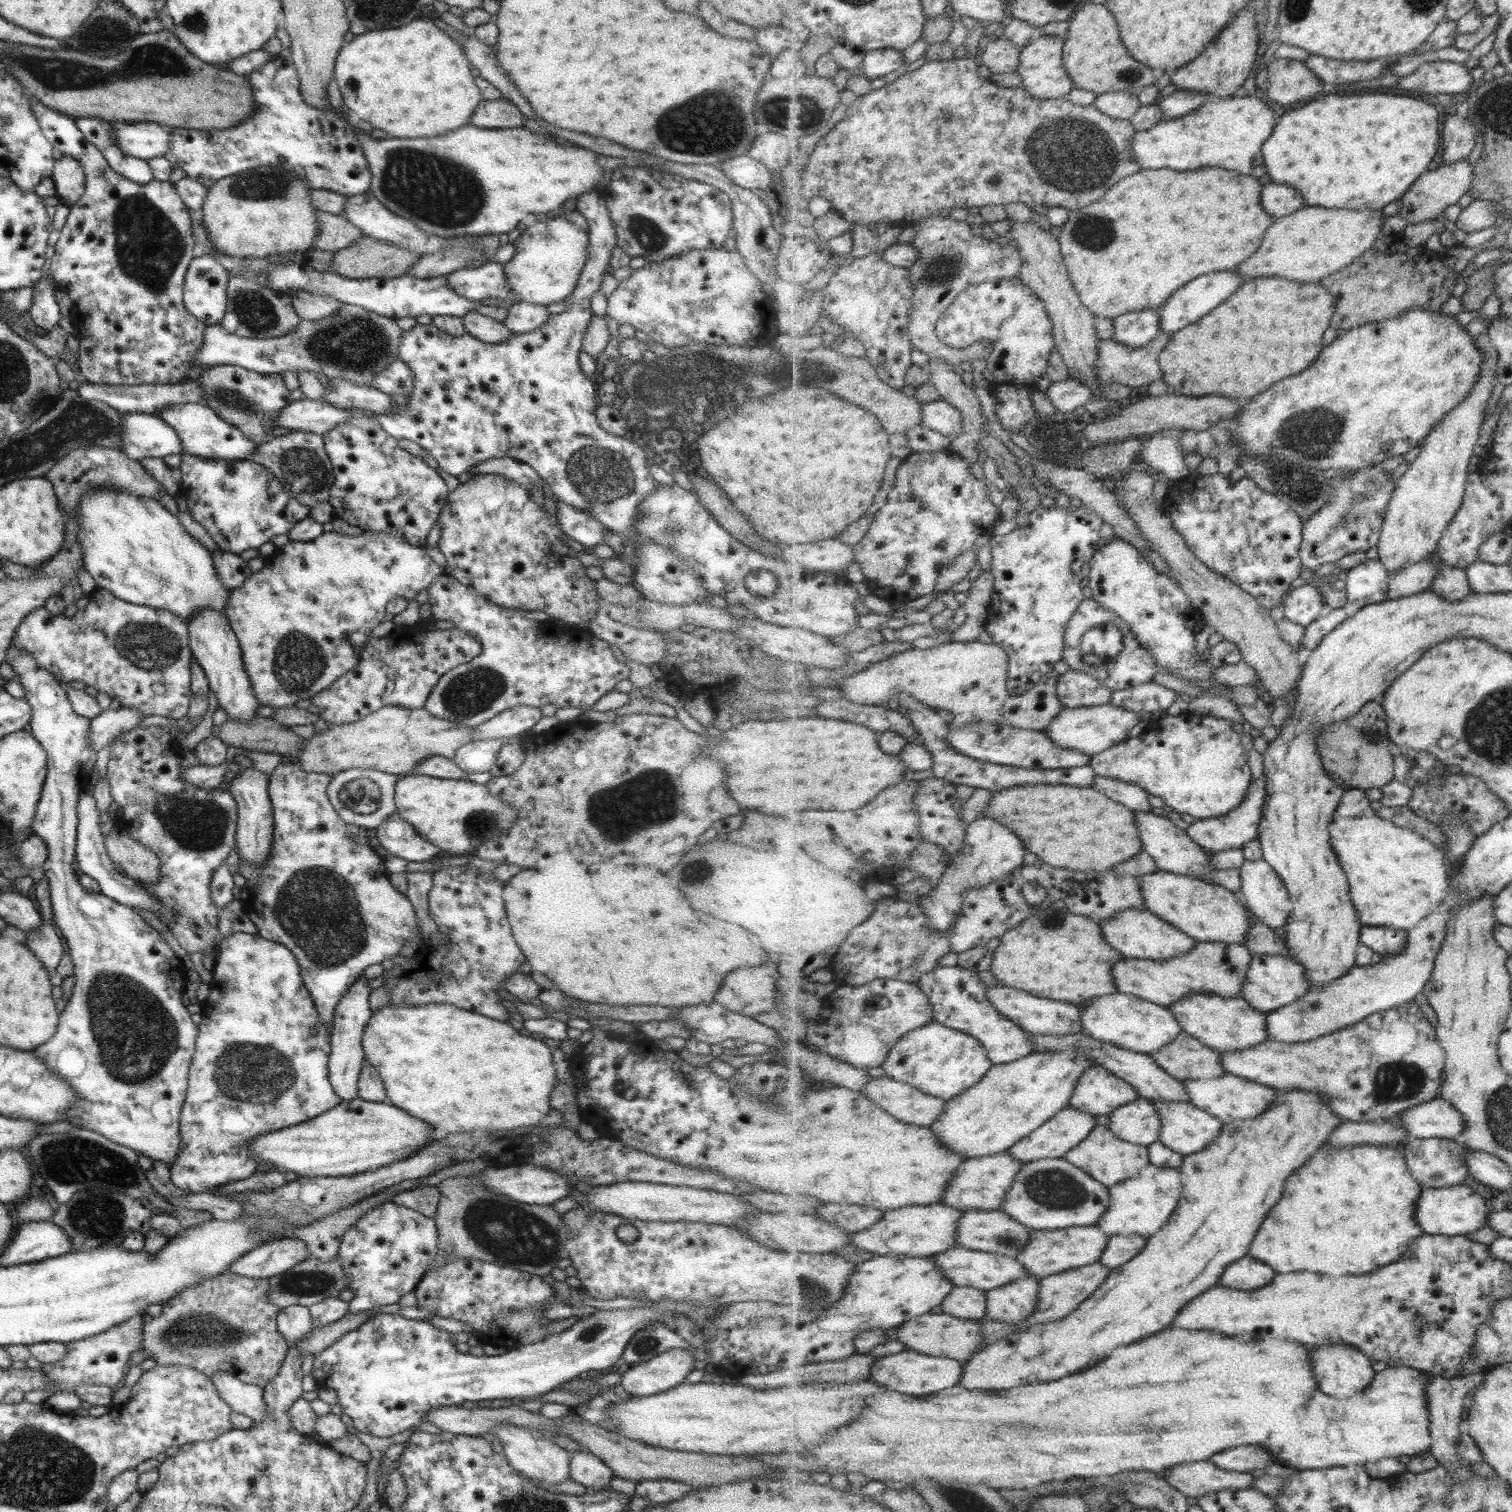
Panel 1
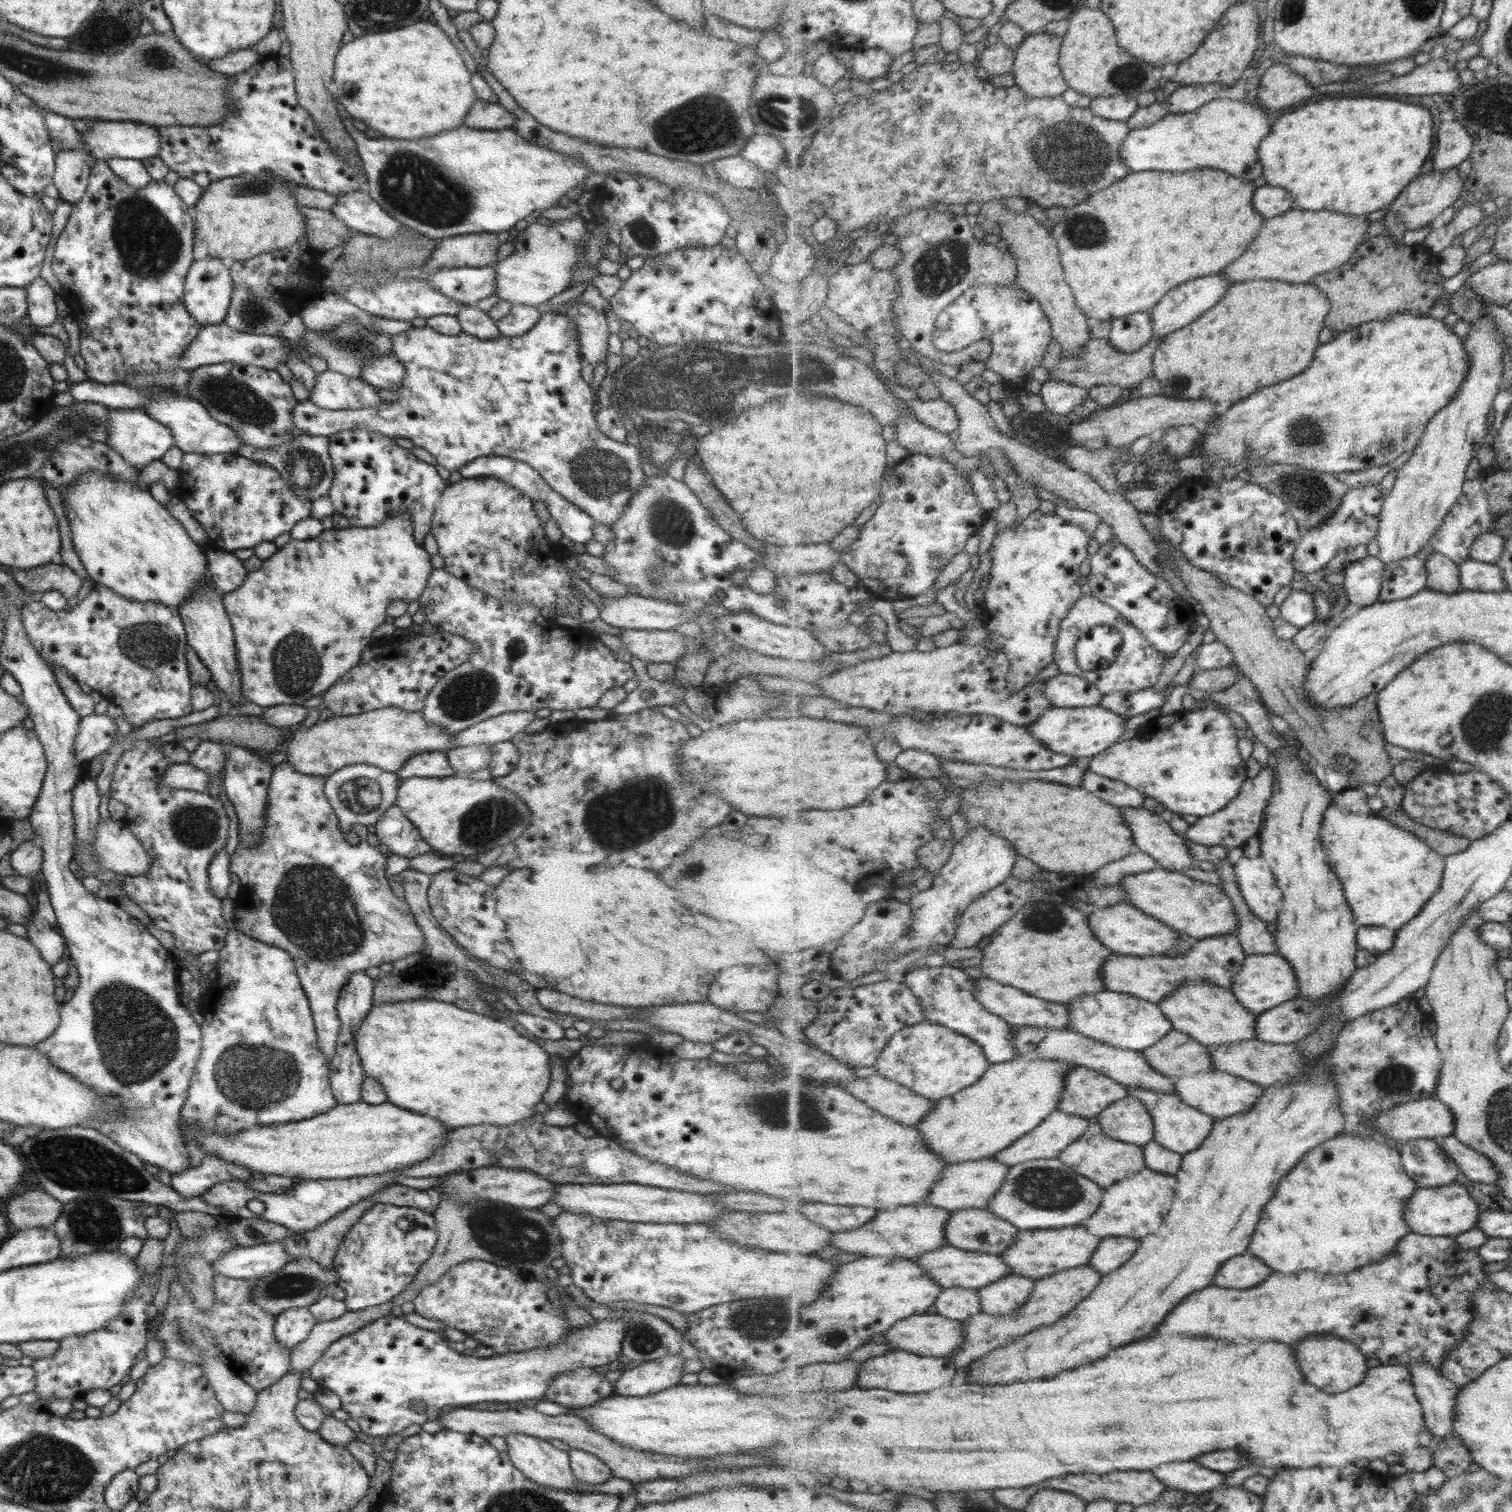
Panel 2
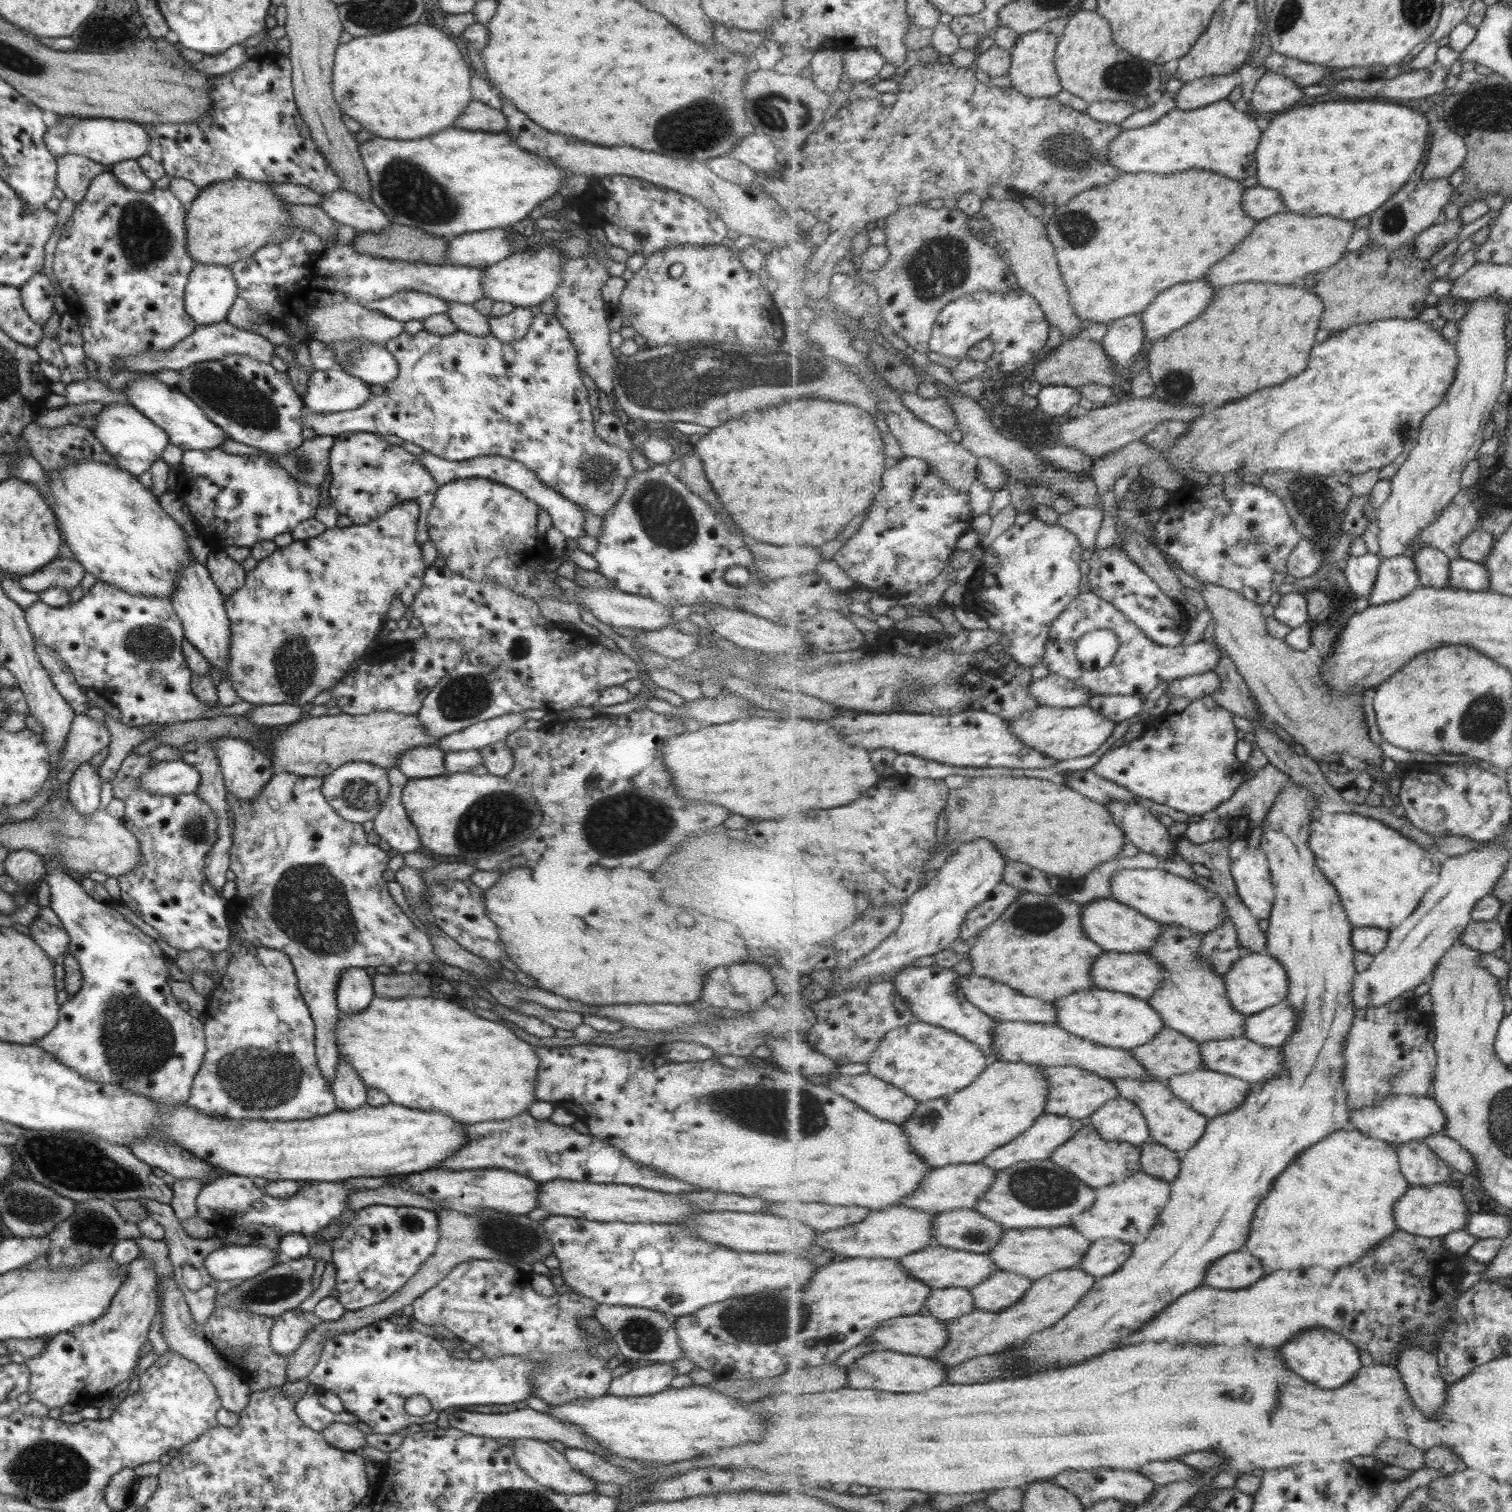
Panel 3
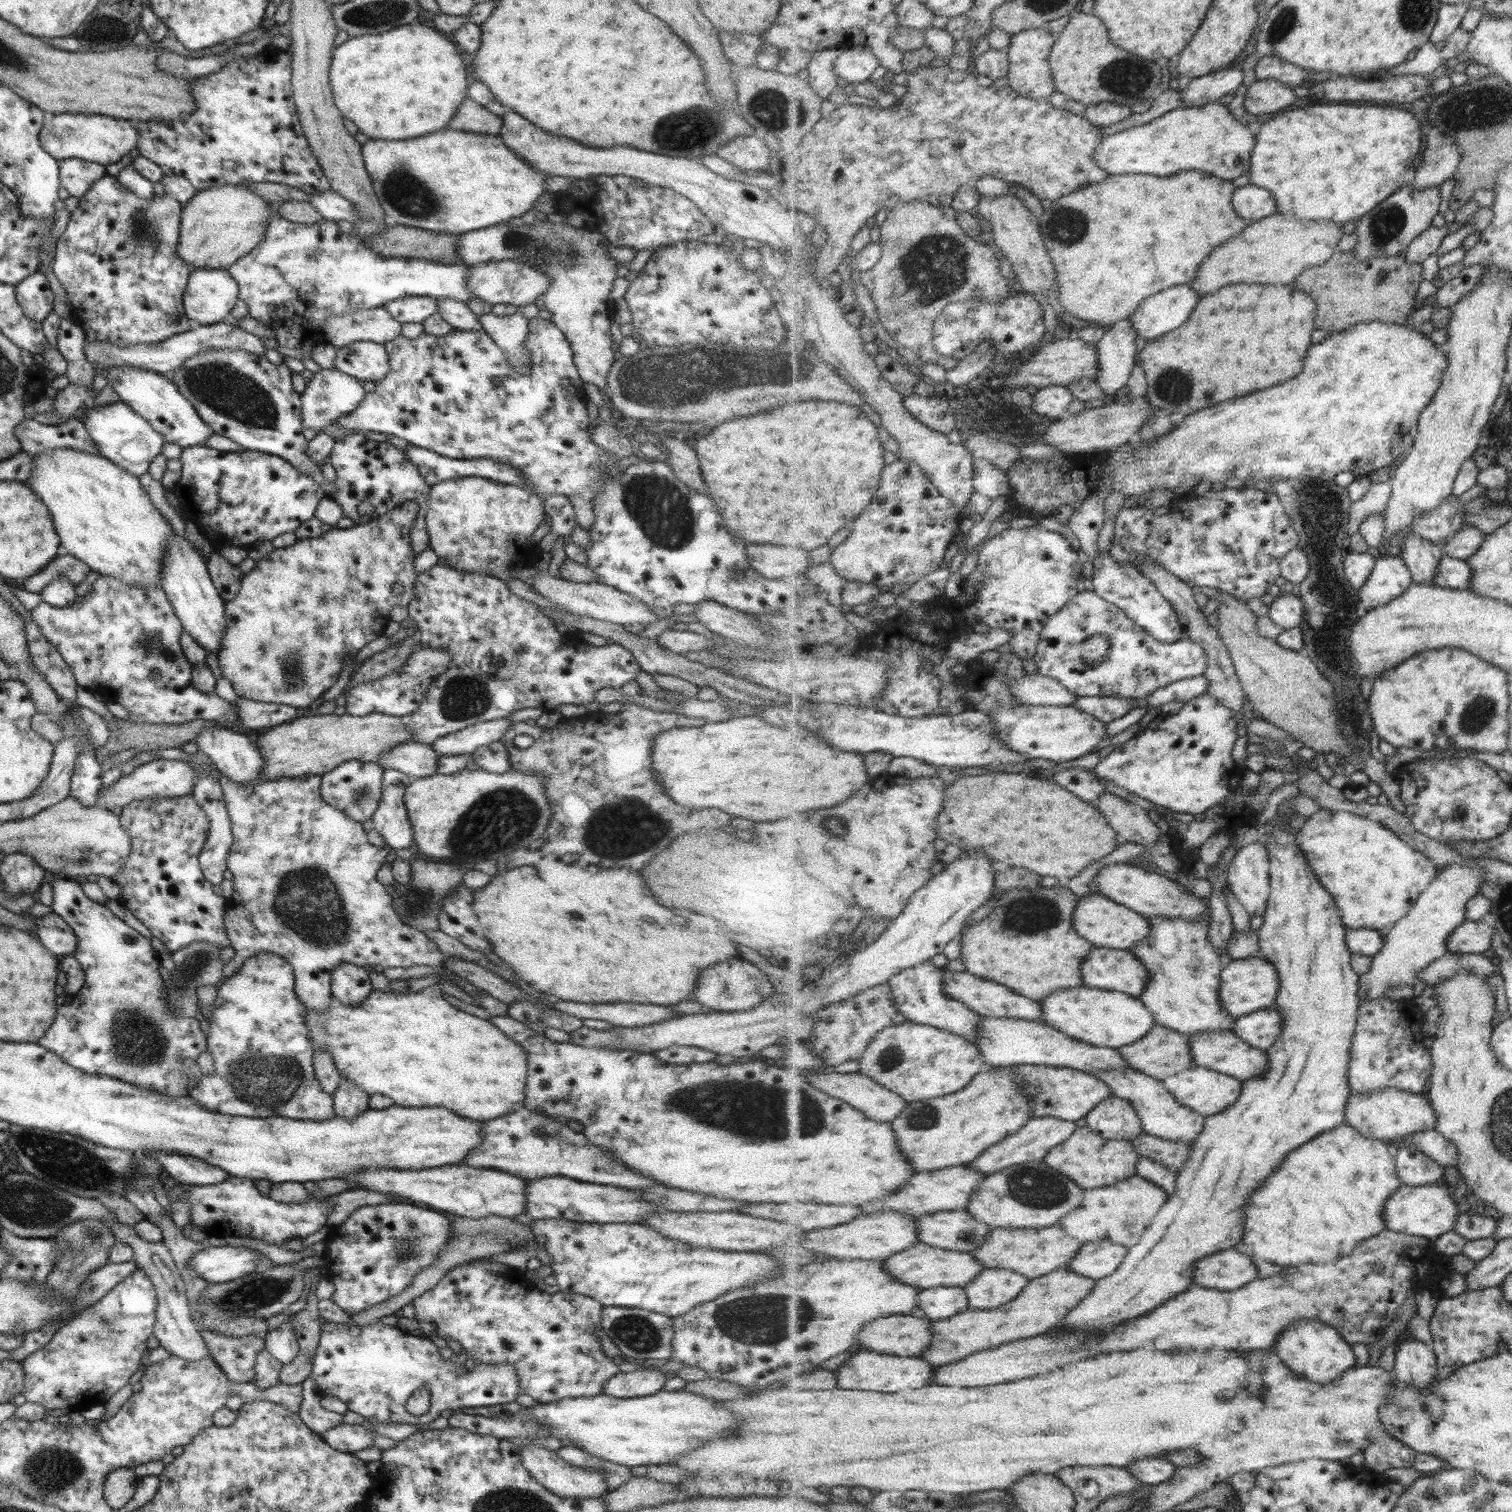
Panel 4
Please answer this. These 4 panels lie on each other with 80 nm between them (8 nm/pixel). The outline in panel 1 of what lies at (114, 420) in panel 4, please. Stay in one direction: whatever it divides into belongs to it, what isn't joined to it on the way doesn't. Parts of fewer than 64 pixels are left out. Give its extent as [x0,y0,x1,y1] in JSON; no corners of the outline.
[120,413,183,462]

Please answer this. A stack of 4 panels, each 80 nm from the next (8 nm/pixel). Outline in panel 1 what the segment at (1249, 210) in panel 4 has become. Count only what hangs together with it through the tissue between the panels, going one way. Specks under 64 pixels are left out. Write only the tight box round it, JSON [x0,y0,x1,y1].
[1262,184,1307,219]

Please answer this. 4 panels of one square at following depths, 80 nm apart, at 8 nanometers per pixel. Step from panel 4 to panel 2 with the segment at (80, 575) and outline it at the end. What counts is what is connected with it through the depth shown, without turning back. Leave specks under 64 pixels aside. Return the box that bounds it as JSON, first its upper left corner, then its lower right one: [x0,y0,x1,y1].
[11,560,81,598]

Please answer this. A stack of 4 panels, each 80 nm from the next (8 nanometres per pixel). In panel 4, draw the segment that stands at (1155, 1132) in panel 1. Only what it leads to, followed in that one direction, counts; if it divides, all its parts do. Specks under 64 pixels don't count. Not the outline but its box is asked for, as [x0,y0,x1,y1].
[1086,1096,1145,1140]

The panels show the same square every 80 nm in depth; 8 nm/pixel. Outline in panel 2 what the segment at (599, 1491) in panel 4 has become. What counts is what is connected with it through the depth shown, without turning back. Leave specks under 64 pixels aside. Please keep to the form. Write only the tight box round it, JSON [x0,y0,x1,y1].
[504,1434,578,1493]

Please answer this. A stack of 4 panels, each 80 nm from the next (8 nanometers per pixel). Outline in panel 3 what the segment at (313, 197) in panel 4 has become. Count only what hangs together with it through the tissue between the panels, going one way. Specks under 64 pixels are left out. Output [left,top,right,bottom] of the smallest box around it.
[318,189,391,234]

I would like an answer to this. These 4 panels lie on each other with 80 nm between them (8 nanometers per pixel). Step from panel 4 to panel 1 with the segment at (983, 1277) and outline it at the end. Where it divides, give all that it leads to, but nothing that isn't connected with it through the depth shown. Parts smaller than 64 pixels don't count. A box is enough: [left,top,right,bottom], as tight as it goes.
[986,1277,1041,1325]

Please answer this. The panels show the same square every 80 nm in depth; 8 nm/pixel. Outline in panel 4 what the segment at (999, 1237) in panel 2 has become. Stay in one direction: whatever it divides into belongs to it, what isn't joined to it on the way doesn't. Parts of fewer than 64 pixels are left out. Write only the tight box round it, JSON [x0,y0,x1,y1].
[917,1210,993,1252]

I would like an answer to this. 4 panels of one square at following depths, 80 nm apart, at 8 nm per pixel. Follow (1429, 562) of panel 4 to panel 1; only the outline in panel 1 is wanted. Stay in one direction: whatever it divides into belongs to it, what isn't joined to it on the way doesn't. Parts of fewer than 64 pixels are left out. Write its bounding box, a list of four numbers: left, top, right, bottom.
[1431,560,1475,601]

